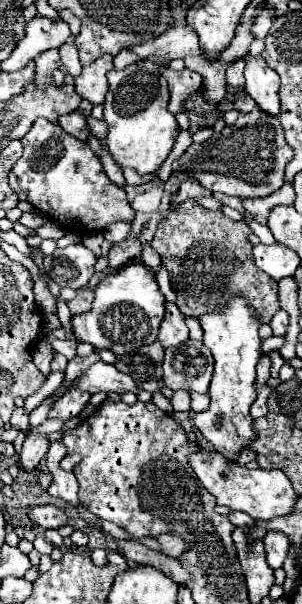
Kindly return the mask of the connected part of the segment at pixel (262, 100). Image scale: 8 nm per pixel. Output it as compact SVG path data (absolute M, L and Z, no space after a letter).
M248 54L244 60L246 60L246 72L244 72L246 86L244 86L244 90L256 100L258 108L262 108L268 114L278 116L280 114L278 74L270 70L270 66L264 62L262 56Z

